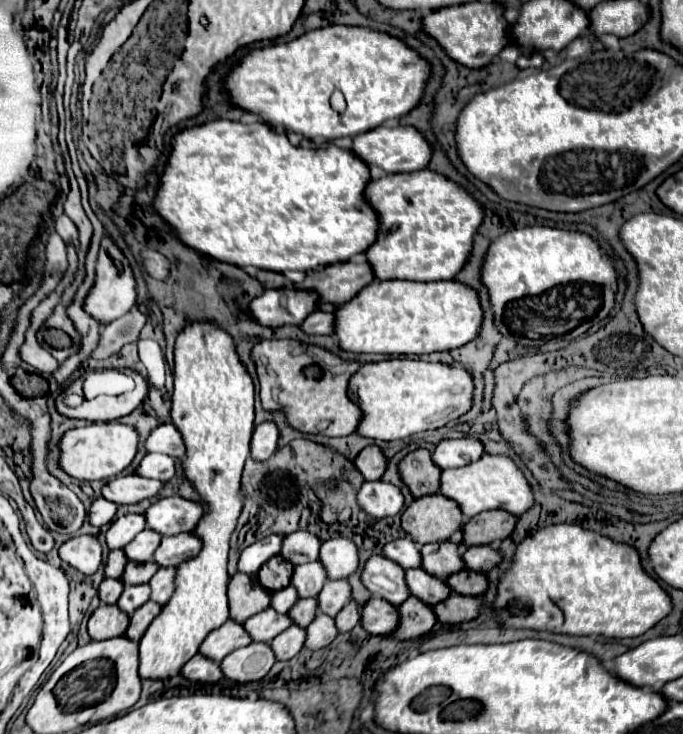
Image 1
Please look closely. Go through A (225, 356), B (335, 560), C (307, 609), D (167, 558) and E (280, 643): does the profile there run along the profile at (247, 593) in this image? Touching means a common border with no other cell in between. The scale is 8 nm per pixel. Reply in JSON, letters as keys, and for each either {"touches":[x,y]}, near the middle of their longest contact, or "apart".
{"A":{"touches":[228,597]},"B":"apart","C":"apart","D":"apart","E":"apart"}

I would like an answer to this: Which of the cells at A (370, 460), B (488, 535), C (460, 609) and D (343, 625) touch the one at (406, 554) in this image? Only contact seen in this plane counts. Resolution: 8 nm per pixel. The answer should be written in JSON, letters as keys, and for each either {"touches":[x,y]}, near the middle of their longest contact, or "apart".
{"A":"apart","B":"apart","C":"apart","D":"apart"}

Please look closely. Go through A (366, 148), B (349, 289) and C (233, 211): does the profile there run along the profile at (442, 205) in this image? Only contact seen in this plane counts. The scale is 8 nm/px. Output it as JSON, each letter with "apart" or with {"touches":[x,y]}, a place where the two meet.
{"A":{"touches":[406,172]},"B":{"touches":[370,266]},"C":{"touches":[375,214]}}

